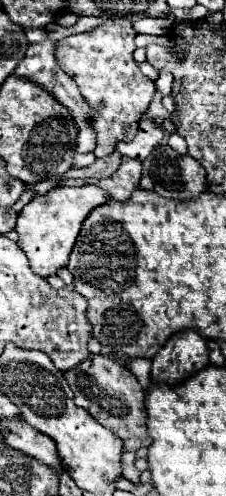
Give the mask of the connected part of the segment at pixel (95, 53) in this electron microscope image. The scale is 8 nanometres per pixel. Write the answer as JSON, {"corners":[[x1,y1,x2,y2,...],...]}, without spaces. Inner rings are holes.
{"corners":[[106,20,100,26,68,36,56,42,56,60,60,68,74,78,84,102,90,106,90,124,96,130,96,158,104,158,116,150,118,142,132,140,138,132,142,114,148,110,154,94,154,82,146,78,134,60,134,30,130,20]]}

